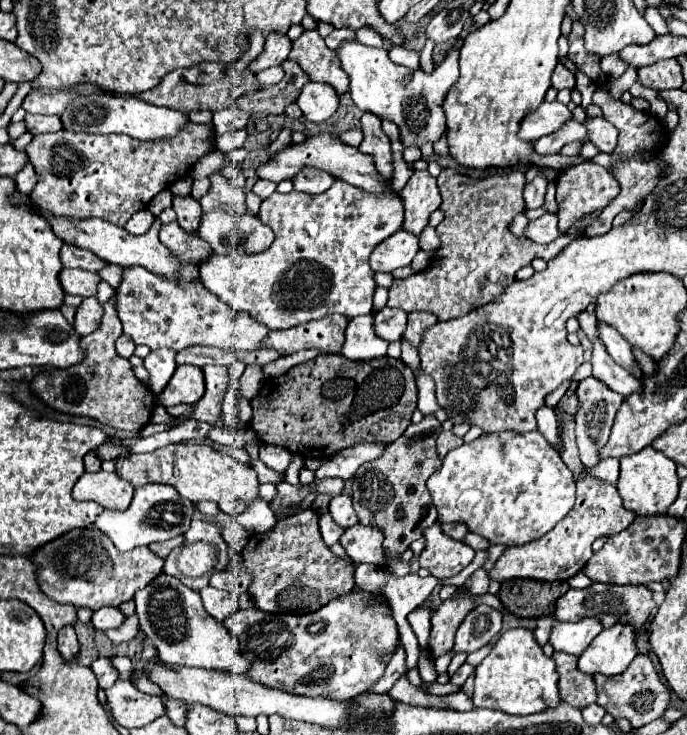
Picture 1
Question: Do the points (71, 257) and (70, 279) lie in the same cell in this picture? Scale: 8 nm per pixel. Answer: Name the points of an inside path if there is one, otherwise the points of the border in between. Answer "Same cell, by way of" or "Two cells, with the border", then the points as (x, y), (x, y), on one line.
Two cells, with the border (64, 267), (90, 270), (91, 272), (99, 273)

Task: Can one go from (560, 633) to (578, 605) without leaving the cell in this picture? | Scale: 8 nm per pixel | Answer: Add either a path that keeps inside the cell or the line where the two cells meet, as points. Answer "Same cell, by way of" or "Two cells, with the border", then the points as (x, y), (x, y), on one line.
Two cells, with the border (554, 619), (561, 622), (578, 622), (579, 620), (596, 617), (604, 629)

